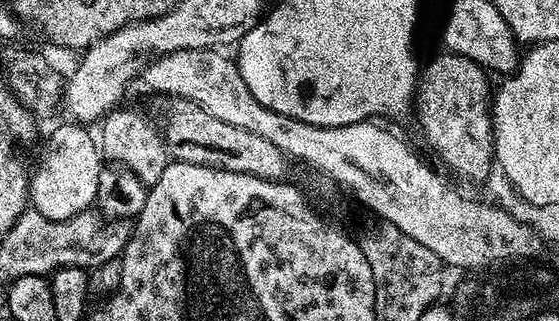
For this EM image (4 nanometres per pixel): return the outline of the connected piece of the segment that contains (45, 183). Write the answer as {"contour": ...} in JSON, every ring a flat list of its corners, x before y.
{"contour":[[76,121,68,122,59,124,50,133,45,152,37,168,29,175,29,203,32,210,51,221,63,222,94,206,99,189,99,173,103,166,98,140,89,136,90,128]]}

